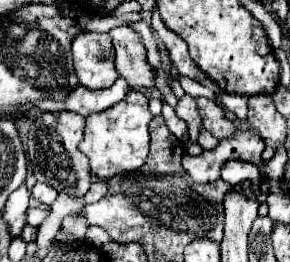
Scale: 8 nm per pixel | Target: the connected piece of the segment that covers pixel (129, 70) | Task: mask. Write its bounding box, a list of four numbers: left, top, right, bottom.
[108,26,155,89]

